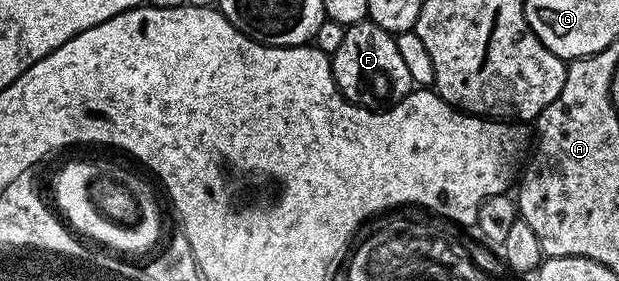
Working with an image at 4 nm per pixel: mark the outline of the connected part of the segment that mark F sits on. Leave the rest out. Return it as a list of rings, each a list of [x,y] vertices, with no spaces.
[[[364,21],[350,24],[343,32],[337,53],[330,56],[337,89],[344,99],[358,107],[386,109],[400,103],[413,90],[409,69],[395,44],[395,35],[375,23]]]

